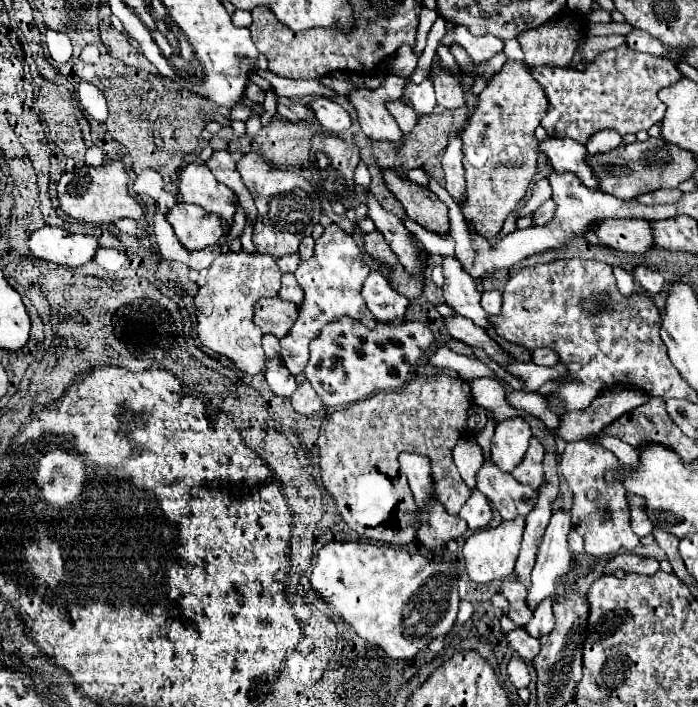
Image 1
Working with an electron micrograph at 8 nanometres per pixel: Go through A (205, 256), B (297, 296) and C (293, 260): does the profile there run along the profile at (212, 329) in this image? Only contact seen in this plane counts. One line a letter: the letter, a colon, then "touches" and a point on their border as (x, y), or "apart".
A: touches (213, 261)
B: touches (281, 285)
C: touches (278, 267)

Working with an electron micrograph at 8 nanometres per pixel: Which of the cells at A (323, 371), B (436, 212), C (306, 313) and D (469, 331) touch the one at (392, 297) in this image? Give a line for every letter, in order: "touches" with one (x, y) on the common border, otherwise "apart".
A: touches (391, 322)
B: apart
C: touches (363, 298)
D: apart

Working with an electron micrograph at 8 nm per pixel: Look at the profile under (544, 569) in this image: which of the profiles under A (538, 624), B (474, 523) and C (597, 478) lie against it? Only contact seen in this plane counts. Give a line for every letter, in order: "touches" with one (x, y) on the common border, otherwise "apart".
A: touches (542, 601)
B: apart
C: touches (570, 521)

